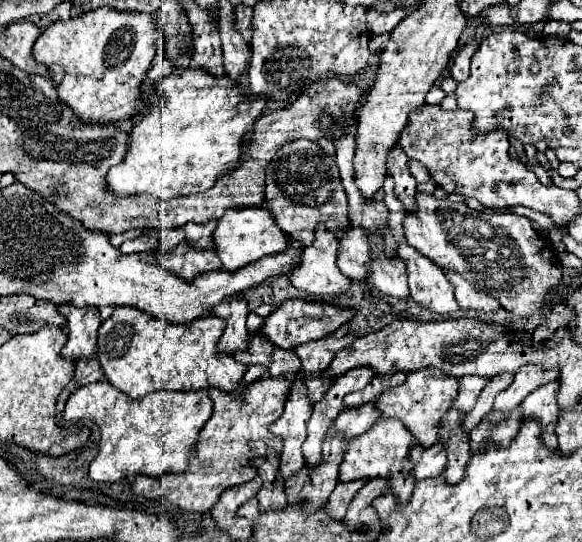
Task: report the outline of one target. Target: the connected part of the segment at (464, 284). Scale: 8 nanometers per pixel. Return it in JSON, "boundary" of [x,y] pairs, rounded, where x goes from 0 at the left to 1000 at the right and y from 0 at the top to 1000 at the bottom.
{"boundary":[[[768,506],[768,513],[782,531],[782,550],[789,557],[789,568],[809,576],[823,572],[833,579],[847,579],[857,572],[857,557],[851,557],[851,550],[830,542],[826,535],[816,535],[816,528],[809,528],[809,520],[802,520],[799,513],[789,513],[789,506]]]}

